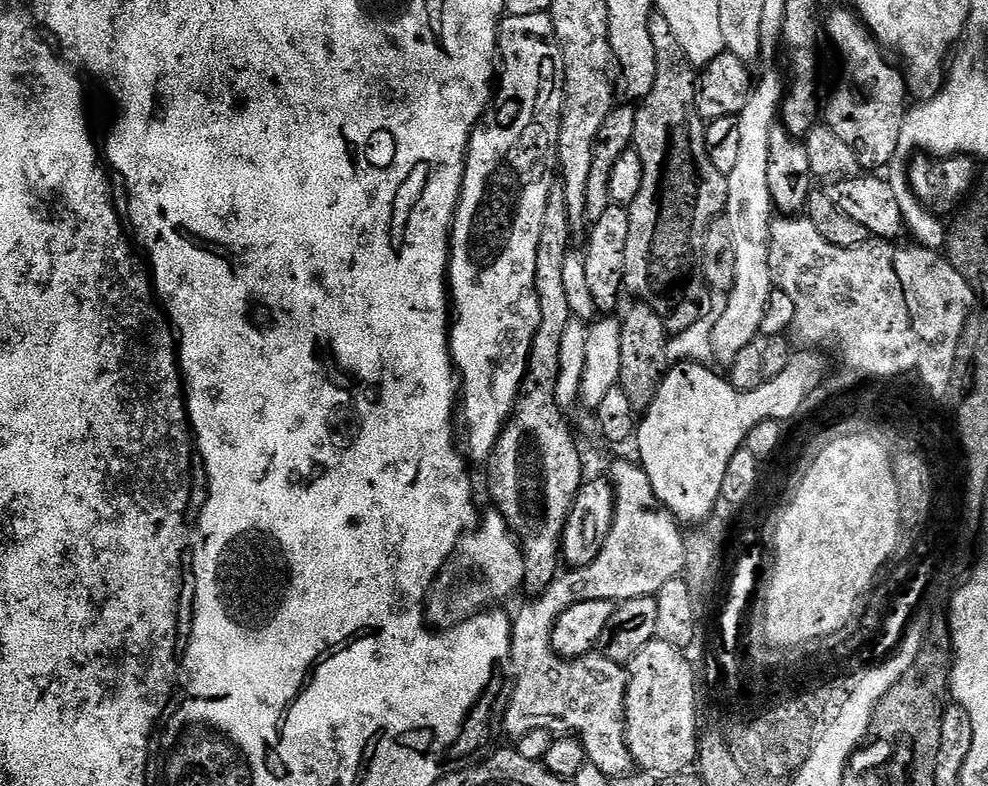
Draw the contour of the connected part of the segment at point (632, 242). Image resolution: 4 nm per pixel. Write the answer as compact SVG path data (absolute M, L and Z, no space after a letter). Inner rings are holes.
M661 14L653 15L650 22L650 38L654 42L654 58L658 62L658 78L654 78L654 90L645 96L636 108L636 125L632 135L635 155L638 157L642 175L636 194L628 208L630 236L626 245L625 278L623 287L632 291L636 298L663 313L669 333L677 334L693 326L705 314L702 303L695 304L704 296L703 283L684 284L692 275L699 273L704 259L704 240L715 220L721 219L727 206L728 177L714 166L708 153L705 136L706 121L696 107L698 95L698 72L688 61L678 38Z

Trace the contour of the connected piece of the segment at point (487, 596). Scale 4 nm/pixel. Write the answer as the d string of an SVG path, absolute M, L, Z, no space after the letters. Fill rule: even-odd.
M499 510L483 513L471 532L460 539L452 557L442 566L432 583L426 601L426 620L429 625L443 630L461 624L471 616L479 616L499 600L521 591L524 583L524 550L511 524Z

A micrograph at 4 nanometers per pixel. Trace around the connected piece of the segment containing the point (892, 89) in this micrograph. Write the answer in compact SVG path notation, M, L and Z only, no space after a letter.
M847 11L830 13L822 24L827 39L828 36L832 39L833 46L840 51L840 56L844 59L844 81L841 82L840 89L829 98L828 105L825 108L823 105L822 120L830 130L834 130L834 134L838 134L838 138L842 138L842 142L846 142L846 146L853 148L865 169L876 170L879 169L876 168L879 164L887 165L894 158L894 154L901 151L902 122L910 107L908 82L905 73L899 67L896 69L884 57L885 49L859 15L855 11Z

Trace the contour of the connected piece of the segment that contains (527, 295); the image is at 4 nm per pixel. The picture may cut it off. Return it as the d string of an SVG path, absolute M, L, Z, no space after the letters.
M547 11L505 15L500 22L498 91L490 112L492 120L481 119L468 143L464 181L460 201L456 203L456 216L452 219L448 254L448 290L454 309L450 320L450 347L452 363L462 381L458 412L464 415L467 455L473 461L493 459L496 444L524 387L528 359L542 322L536 289L538 242L542 238L547 200L558 180L560 118L564 114L565 95L564 59L556 43L551 15Z

